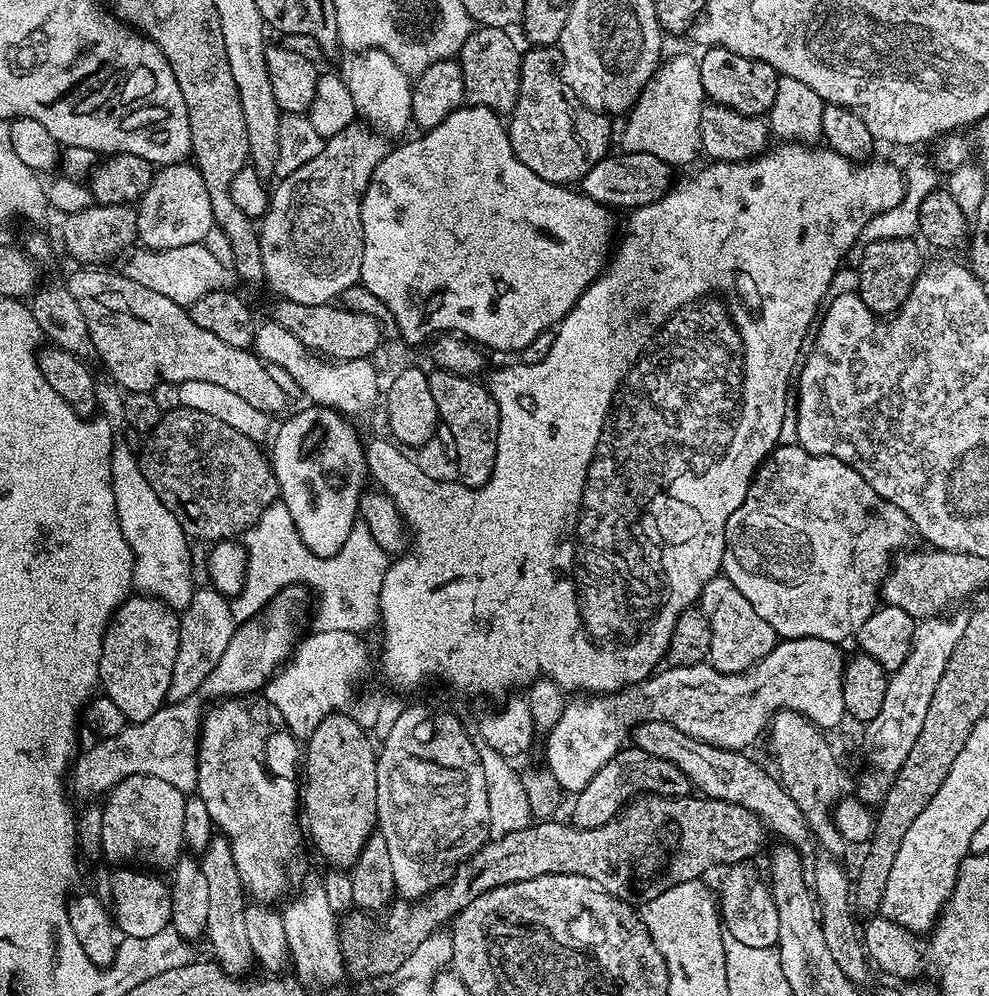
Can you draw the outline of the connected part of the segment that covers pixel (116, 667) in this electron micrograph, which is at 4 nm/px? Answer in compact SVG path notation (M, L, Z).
M139 594L129 595L117 608L100 642L100 678L99 687L104 687L103 695L114 706L118 706L121 717L128 722L148 720L169 699L168 691L174 683L174 664L178 657L181 617L161 600Z

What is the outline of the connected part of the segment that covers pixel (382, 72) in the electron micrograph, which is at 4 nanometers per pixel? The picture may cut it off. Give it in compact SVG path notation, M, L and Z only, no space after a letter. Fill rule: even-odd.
M377 48L354 52L347 58L349 60L344 64L342 75L348 82L350 98L354 98L357 117L373 132L379 132L388 138L400 135L403 137L405 135L403 132L413 123L411 116L413 81L409 73L404 72L402 66L398 66L398 62L390 58L390 54Z

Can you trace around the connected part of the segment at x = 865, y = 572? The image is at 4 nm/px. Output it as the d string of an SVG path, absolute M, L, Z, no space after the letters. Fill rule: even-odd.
M799 443L780 444L773 448L772 453L757 468L756 478L752 480L746 498L743 499L738 510L727 519L724 531L723 575L750 602L750 606L757 611L765 625L783 639L816 637L822 638L823 641L839 644L843 643L846 638L851 639L861 628L862 623L866 622L870 614L879 607L883 583L888 576L891 563L900 551L911 545L909 542L912 536L914 537L914 529L909 516L878 495L874 488L862 478L862 474L858 474L858 470L854 470L847 464L844 467L844 476L840 476L840 480L836 480L836 476L832 476L832 464L836 464L837 460L839 459L833 456L810 454L805 448L800 447Z

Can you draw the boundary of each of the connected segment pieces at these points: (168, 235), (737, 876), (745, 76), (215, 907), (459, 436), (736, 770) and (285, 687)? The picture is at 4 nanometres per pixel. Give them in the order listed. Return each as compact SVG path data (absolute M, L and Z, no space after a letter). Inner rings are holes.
M192 162L166 164L153 175L136 213L136 234L143 247L161 252L174 246L199 244L208 231L213 231L210 194L200 185L202 174Z
M755 863L734 864L727 869L718 888L720 919L727 935L741 944L756 948L776 948L778 945L778 910L774 906L772 889L760 877Z
M708 46L703 49L704 56L699 57L700 73L702 74L702 86L705 97L713 104L721 104L730 107L742 115L763 117L774 106L774 94L778 90L778 73L766 62L746 58L742 54L734 54L725 48Z
M223 834L213 835L208 845L202 850L199 857L202 874L206 874L208 884L208 897L210 907L206 917L206 930L204 936L212 947L215 963L219 964L224 971L237 978L243 977L251 968L254 968L252 951L250 950L250 937L246 935L246 920L244 909L246 907L246 893L244 883L240 880L238 866L234 866L234 854L228 841Z
M442 368L428 372L430 395L434 398L439 423L448 431L450 447L456 451L454 465L459 483L468 488L481 488L490 478L498 450L500 429L500 408L494 402L492 393L479 379L471 375L460 375Z
M647 720L633 728L630 735L633 747L645 750L654 757L674 762L693 784L693 787L707 799L728 801L740 805L759 816L765 825L794 847L801 857L809 858L816 852L816 843L804 814L792 800L789 792L782 787L780 780L768 774L747 753L739 749L714 747L690 738L677 727L670 726L664 720Z
M344 630L315 631L313 635L301 641L293 651L291 658L269 679L262 694L268 703L280 714L281 721L299 743L307 743L314 734L322 718L332 712L345 711L352 700L352 682L366 658L366 648L359 633Z

